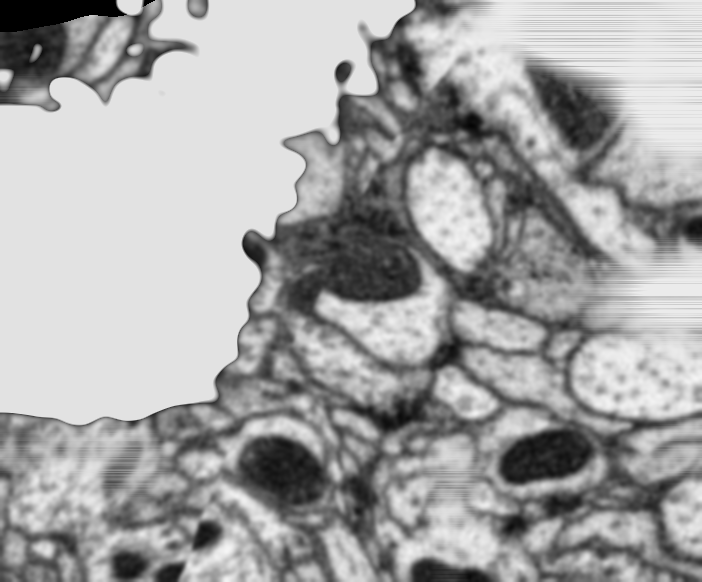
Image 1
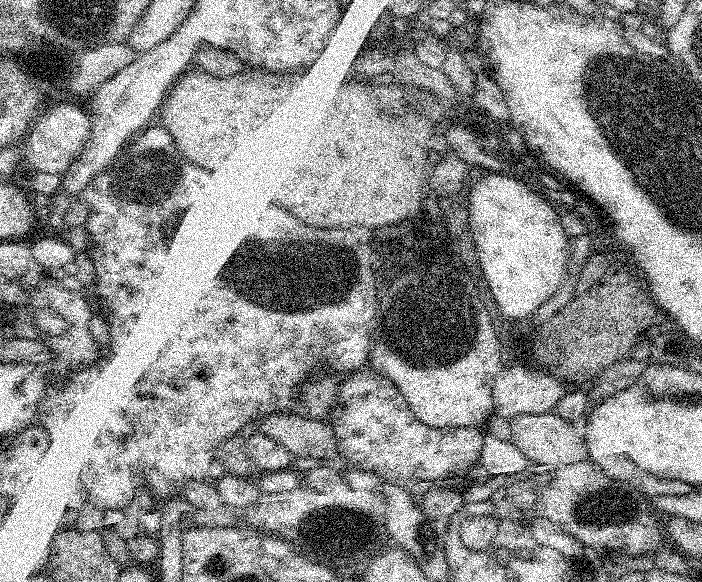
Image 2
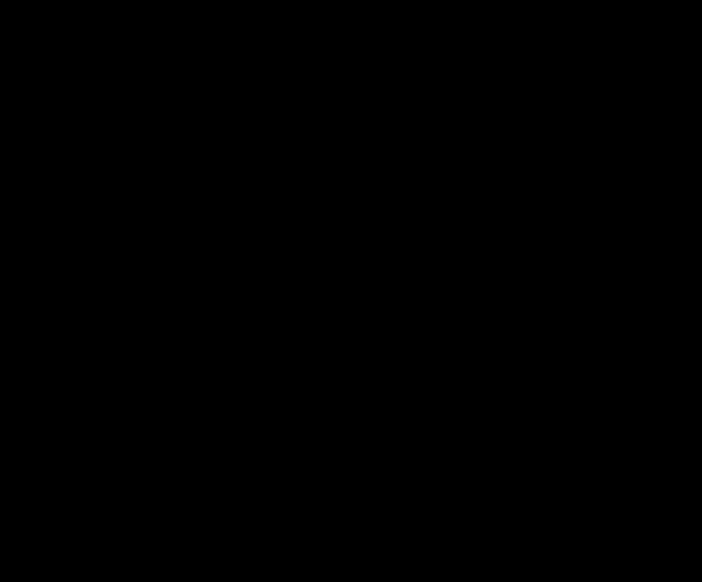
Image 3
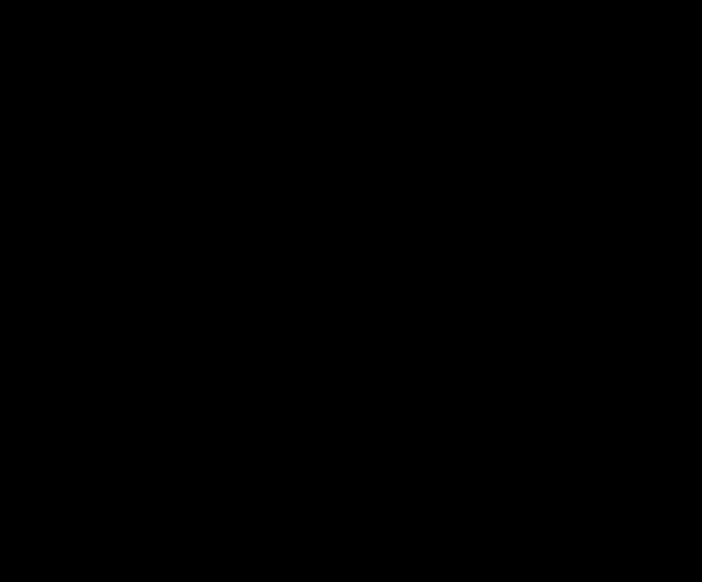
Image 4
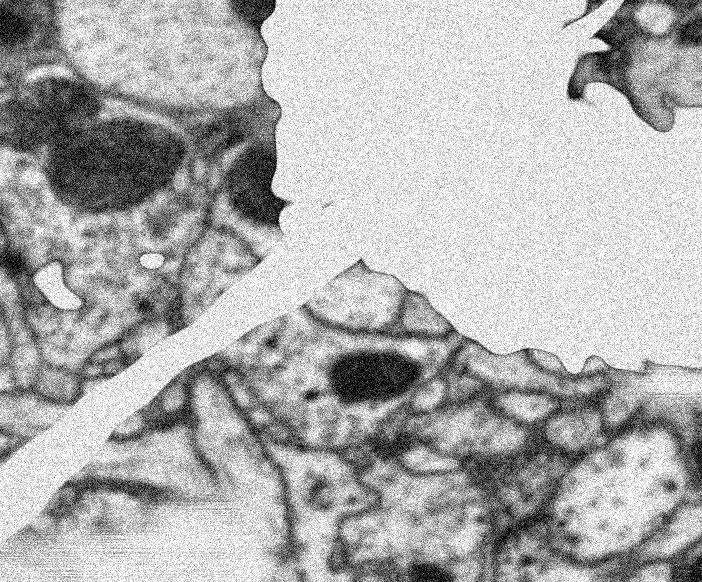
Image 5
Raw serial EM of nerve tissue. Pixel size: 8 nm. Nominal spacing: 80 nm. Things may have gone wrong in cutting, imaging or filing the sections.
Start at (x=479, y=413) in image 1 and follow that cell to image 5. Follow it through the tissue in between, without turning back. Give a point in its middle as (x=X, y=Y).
(x=431, y=395)

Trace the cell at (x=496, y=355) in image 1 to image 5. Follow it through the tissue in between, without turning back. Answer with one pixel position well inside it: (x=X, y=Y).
(x=504, y=366)

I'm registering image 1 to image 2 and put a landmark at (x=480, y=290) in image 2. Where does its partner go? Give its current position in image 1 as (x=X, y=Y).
(x=418, y=243)

